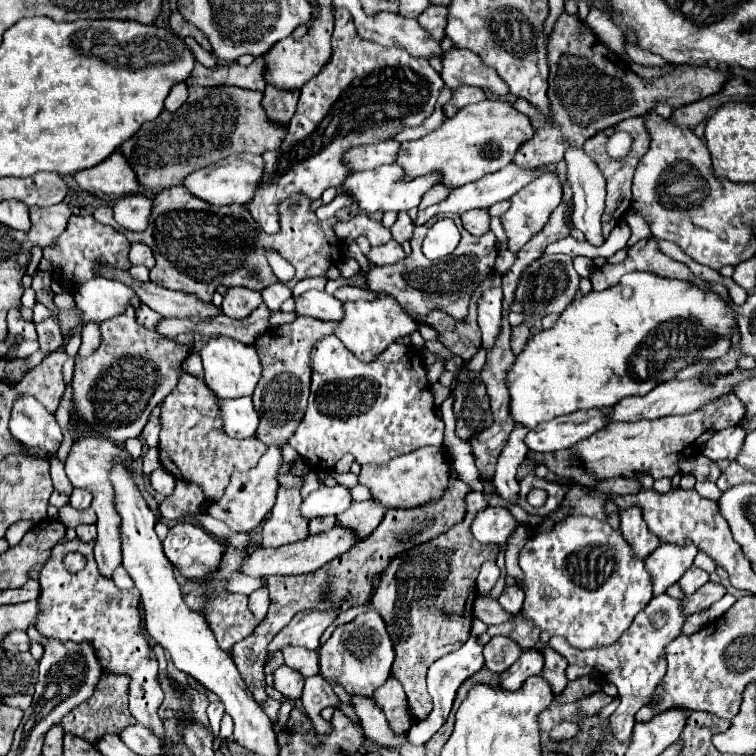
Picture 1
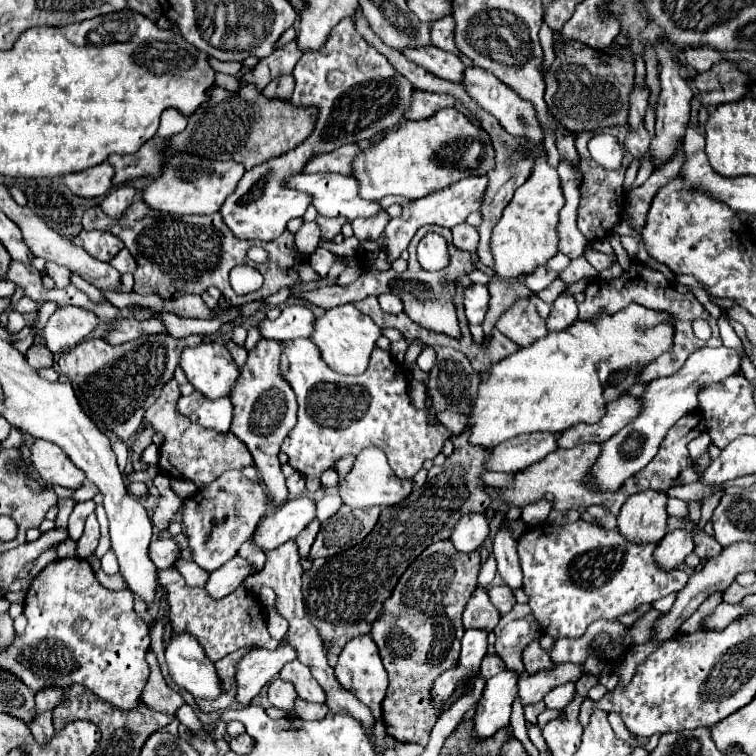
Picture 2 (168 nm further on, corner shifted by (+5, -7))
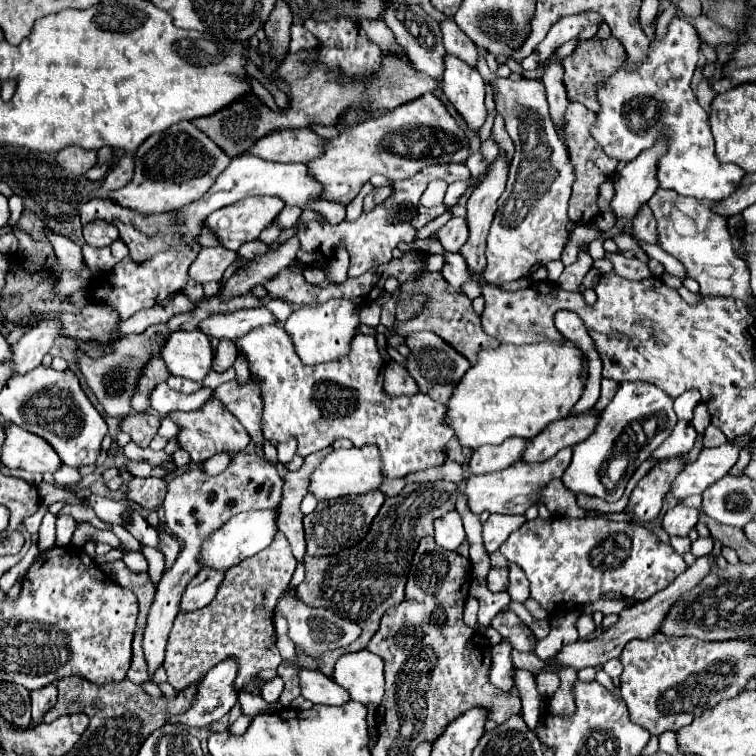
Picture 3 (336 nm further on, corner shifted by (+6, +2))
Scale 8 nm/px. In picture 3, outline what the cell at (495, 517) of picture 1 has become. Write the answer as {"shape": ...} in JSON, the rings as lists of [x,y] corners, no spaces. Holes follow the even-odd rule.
{"shape":[[[447,512],[435,520],[435,542],[445,550],[455,550],[465,540],[465,530],[459,512]]]}

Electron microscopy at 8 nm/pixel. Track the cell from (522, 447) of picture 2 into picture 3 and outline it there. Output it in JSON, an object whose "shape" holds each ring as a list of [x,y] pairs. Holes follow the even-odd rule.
{"shape":[[[509,438],[509,442],[503,442],[501,446],[481,446],[473,450],[469,460],[469,474],[489,474],[503,468],[509,468],[509,464],[517,462],[517,454],[521,454],[521,438]]]}

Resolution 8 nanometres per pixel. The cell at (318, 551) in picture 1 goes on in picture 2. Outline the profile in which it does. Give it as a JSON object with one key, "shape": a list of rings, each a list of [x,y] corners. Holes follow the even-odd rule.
{"shape":[[[232,557],[226,565],[222,565],[220,569],[212,571],[208,583],[206,583],[206,591],[210,597],[214,599],[220,599],[220,597],[226,597],[228,593],[232,593],[236,587],[240,587],[246,577],[254,575],[256,569],[252,563],[248,563],[246,559],[242,557]]]}

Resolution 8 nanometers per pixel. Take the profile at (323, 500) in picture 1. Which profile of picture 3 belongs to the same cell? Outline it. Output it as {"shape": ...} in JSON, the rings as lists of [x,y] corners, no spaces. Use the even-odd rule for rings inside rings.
{"shape":[[[275,508],[241,512],[241,514],[233,516],[229,522],[225,522],[225,526],[217,528],[217,530],[201,544],[197,562],[201,564],[201,568],[213,568],[213,570],[227,572],[229,568],[233,568],[233,566],[241,564],[243,560],[255,556],[257,552],[265,550],[265,548],[273,542],[273,534],[275,534],[275,532],[277,532]]]}

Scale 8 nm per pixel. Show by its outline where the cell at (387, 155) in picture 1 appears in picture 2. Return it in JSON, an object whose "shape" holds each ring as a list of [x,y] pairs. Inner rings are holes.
{"shape":[[[358,145],[340,147],[338,151],[316,155],[308,167],[304,167],[304,173],[340,173],[340,175],[352,175],[354,159],[360,153]]]}

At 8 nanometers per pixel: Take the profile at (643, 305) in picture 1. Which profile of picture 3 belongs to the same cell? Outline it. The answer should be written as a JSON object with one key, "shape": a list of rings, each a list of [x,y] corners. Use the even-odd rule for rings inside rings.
{"shape":[[[541,342],[535,346],[497,346],[495,350],[481,350],[477,362],[453,388],[447,402],[445,424],[453,428],[455,438],[465,448],[479,448],[483,444],[501,444],[507,438],[533,438],[549,422],[567,418],[575,402],[581,398],[587,382],[587,368],[581,350],[573,342]]]}

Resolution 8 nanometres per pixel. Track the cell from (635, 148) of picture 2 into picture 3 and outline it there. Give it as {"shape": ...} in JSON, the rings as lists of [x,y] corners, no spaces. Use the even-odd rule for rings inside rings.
{"shape":[[[675,16],[667,26],[667,34],[663,38],[651,40],[647,56],[643,58],[643,64],[639,64],[637,68],[623,64],[613,76],[609,76],[607,82],[603,82],[597,88],[597,100],[601,104],[601,110],[597,112],[597,120],[591,126],[591,136],[607,156],[619,162],[633,162],[643,150],[655,146],[655,140],[659,136],[667,136],[669,140],[667,152],[657,162],[659,188],[673,190],[681,196],[691,196],[691,198],[721,200],[721,198],[727,198],[739,186],[745,172],[737,170],[737,166],[733,164],[721,164],[713,154],[715,148],[713,148],[713,136],[709,130],[709,114],[699,106],[691,90],[691,78],[697,66],[699,44],[701,42],[695,26],[687,18]]]}

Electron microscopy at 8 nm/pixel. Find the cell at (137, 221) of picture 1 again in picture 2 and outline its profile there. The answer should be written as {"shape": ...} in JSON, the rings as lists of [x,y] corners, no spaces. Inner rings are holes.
{"shape":[[[128,183],[126,187],[112,189],[112,191],[104,197],[104,201],[102,201],[100,207],[102,207],[102,211],[104,211],[108,217],[120,219],[120,217],[124,215],[124,211],[132,205],[134,195],[136,195],[136,191],[134,191],[134,187]]]}

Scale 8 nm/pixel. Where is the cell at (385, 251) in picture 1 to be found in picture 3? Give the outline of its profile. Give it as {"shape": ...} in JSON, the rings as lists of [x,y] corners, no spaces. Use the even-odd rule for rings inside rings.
{"shape":[[[307,267],[303,272],[303,276],[308,283],[316,286],[320,286],[326,279],[325,272],[319,268]]]}

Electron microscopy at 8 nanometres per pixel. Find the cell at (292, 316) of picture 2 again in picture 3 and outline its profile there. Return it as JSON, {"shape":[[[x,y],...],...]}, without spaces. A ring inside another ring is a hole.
{"shape":[[[265,306],[261,308],[241,308],[233,312],[223,312],[223,314],[213,314],[205,320],[199,322],[199,330],[207,334],[209,338],[217,340],[233,340],[241,338],[241,334],[247,334],[249,330],[265,324],[277,324],[273,314]]]}

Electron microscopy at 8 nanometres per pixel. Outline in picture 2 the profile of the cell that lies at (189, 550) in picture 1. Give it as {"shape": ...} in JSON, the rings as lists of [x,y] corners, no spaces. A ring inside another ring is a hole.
{"shape":[[[174,537],[158,539],[150,543],[150,559],[156,563],[158,569],[172,569],[174,561],[180,559],[180,547]]]}

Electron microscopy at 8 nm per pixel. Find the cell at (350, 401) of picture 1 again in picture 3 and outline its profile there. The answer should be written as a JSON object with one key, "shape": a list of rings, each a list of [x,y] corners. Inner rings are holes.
{"shape":[[[275,324],[275,326],[259,326],[249,334],[235,340],[235,348],[239,354],[245,356],[251,378],[259,380],[259,390],[263,398],[263,414],[261,414],[261,430],[263,438],[271,442],[285,442],[289,436],[295,436],[299,442],[297,452],[301,456],[309,456],[325,446],[331,446],[337,438],[347,438],[353,442],[355,448],[365,444],[375,444],[381,454],[385,478],[403,478],[415,470],[427,470],[431,466],[441,466],[445,462],[443,450],[445,444],[453,438],[453,430],[441,422],[445,416],[445,406],[428,395],[418,393],[414,396],[399,396],[389,398],[383,392],[383,358],[377,352],[375,336],[371,334],[355,334],[351,340],[351,350],[339,360],[331,360],[325,364],[307,366],[303,364],[293,344],[289,342],[289,334]]]}

